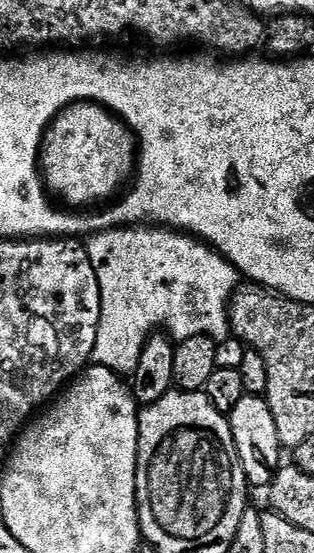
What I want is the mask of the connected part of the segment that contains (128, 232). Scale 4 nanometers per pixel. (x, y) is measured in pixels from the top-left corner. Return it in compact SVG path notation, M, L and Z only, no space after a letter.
M130 225L128 227L113 228L109 231L100 231L92 236L86 244L86 250L90 257L90 264L98 279L100 287L100 317L98 318L98 337L95 341L92 362L98 367L106 367L117 372L118 375L125 377L136 371L142 357L142 351L145 350L145 345L148 343L150 336L158 329L163 327L163 330L172 340L183 342L187 339L196 337L196 335L204 334L206 337L216 341L223 341L229 335L232 336L233 327L231 324L231 313L227 311L227 305L231 303L232 297L236 292L238 281L241 281L240 272L236 267L233 267L220 254L218 254L208 244L201 242L194 236L185 233L177 232L170 228L162 228L155 225Z

